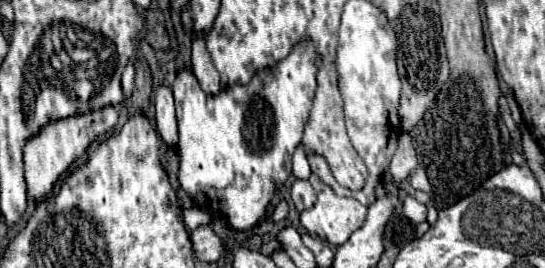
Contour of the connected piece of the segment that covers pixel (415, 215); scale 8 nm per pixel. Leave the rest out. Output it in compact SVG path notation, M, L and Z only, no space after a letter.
M406 196L406 198L402 200L402 206L404 206L404 214L406 214L414 224L426 222L426 206L420 204L416 198Z

